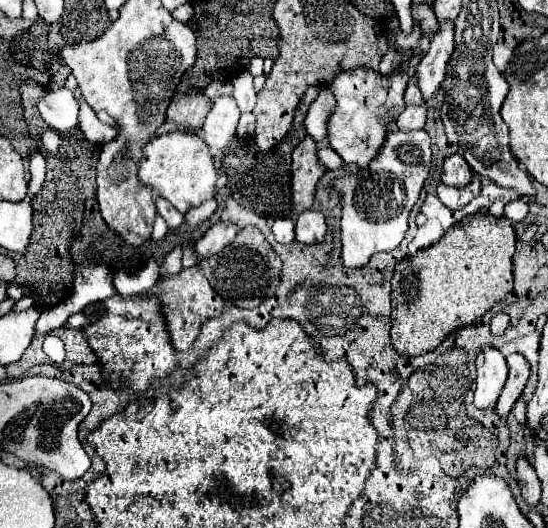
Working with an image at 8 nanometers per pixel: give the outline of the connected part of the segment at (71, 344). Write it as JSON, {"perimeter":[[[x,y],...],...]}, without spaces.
{"perimeter":[[[59,327],[59,329],[55,329],[53,333],[57,333],[57,335],[63,339],[63,343],[65,343],[65,351],[67,351],[65,361],[59,365],[61,369],[69,369],[69,367],[79,365],[79,363],[93,365],[93,363],[99,361],[99,357],[95,357],[93,349],[87,345],[87,337],[85,337],[83,331]]]}

